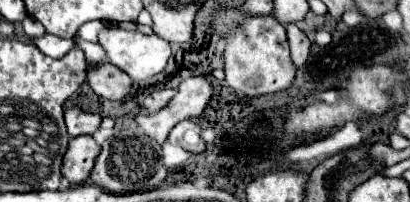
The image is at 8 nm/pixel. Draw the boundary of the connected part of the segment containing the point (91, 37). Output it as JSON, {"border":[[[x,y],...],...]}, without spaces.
{"border":[[[90,21],[90,23],[84,23],[84,25],[78,29],[75,37],[96,43],[96,41],[98,41],[98,33],[100,33],[102,29],[106,29],[106,25],[104,25],[102,21]]]}

